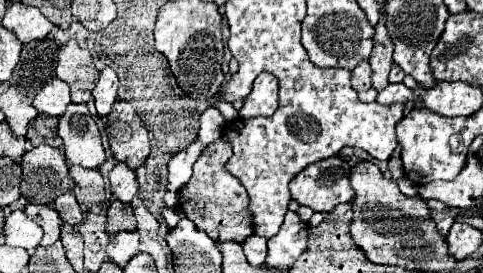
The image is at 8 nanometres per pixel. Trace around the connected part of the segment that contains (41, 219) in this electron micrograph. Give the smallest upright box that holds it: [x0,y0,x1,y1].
[28,204,62,246]

